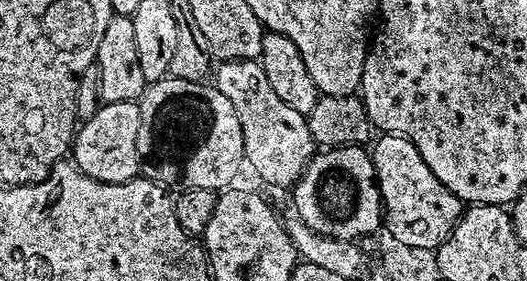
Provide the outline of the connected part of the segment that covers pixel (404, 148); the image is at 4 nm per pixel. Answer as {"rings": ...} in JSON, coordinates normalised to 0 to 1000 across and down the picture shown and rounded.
{"rings":[[[753,473],[721,484],[700,555],[712,598],[719,669],[723,786],[751,875],[824,893],[856,833],[856,811],[875,769],[875,719],[814,609],[806,566],[772,488]]]}

